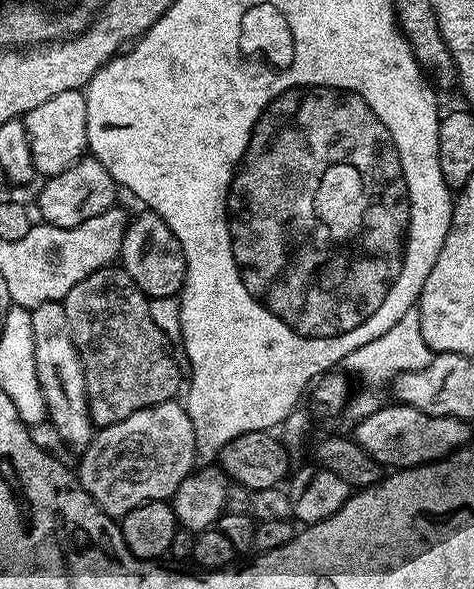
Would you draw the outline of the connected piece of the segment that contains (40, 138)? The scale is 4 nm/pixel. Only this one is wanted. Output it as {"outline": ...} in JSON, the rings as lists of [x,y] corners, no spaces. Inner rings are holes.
{"outline":[[[84,90],[59,93],[59,97],[43,101],[43,105],[38,105],[23,116],[23,122],[31,145],[33,170],[38,176],[48,177],[63,173],[63,169],[67,169],[86,154],[87,101]]]}

